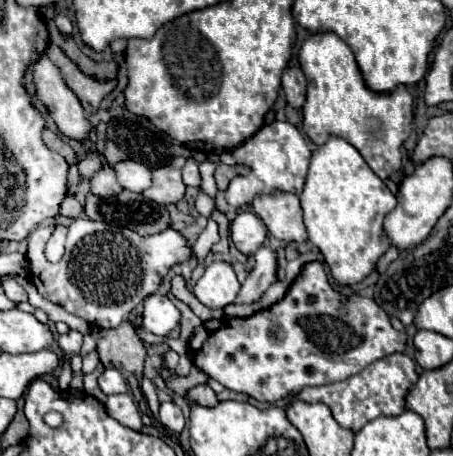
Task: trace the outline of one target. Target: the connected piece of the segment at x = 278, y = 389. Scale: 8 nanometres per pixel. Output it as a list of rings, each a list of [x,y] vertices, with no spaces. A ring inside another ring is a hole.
[[[311,261],[305,265],[303,277],[291,285],[279,303],[261,309],[251,317],[221,317],[203,323],[189,341],[189,355],[199,369],[223,387],[245,393],[261,403],[275,403],[287,395],[301,393],[305,387],[343,381],[375,359],[387,357],[395,351],[405,351],[405,347],[407,331],[395,331],[389,315],[373,299],[359,295],[343,297],[329,285],[323,265]]]

